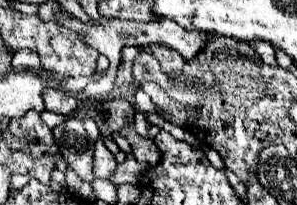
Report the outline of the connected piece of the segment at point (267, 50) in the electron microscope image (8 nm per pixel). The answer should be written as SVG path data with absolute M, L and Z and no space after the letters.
M253 39L249 45L253 47L253 51L261 57L261 61L263 61L265 65L269 65L269 67L279 67L279 65L277 65L277 57L275 57L275 47L273 47L269 41L265 41L265 39Z

